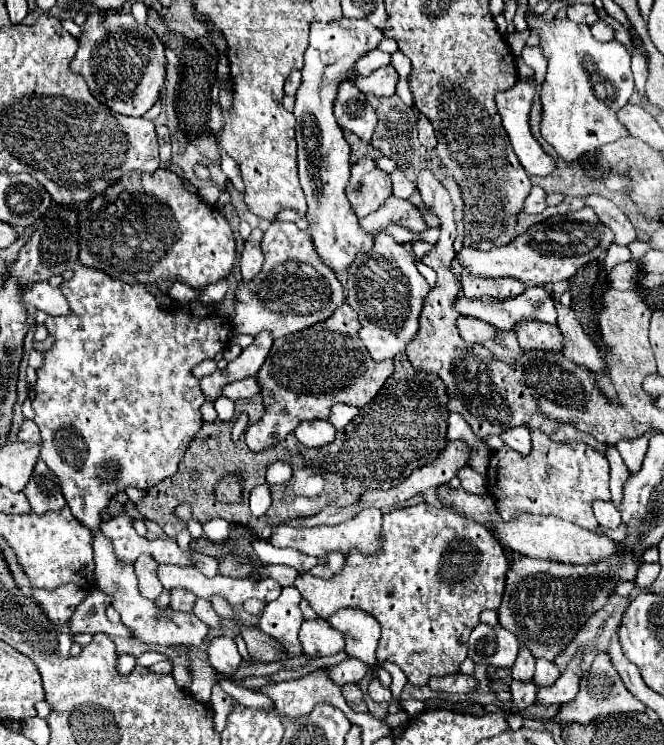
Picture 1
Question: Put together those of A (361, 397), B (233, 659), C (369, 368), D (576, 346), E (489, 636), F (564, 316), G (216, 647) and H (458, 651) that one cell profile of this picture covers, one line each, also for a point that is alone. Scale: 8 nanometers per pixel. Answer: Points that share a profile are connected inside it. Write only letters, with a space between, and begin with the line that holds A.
A C
B G
D F
E
H

